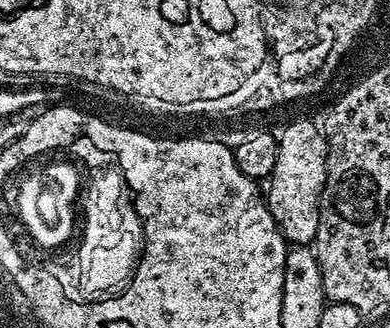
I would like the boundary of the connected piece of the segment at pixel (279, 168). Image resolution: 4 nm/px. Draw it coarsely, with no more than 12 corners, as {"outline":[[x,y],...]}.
{"outline":[[316,122],[278,130],[265,185],[292,246],[317,235],[327,139]]}

